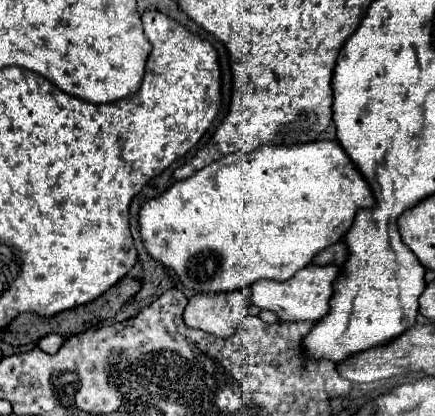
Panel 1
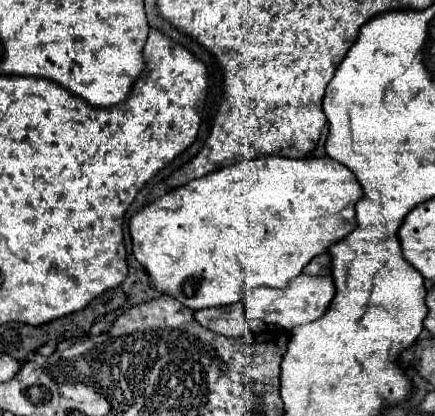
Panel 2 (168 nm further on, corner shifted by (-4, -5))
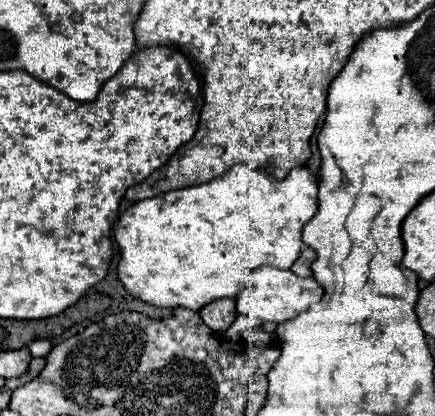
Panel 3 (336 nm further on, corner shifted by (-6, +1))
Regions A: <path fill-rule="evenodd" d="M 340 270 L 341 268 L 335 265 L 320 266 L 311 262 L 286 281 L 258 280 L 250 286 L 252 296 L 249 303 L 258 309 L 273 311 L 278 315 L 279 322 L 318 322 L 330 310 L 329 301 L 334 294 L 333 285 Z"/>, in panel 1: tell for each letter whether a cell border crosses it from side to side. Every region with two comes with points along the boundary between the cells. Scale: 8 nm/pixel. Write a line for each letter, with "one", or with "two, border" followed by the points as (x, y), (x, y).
A: one

